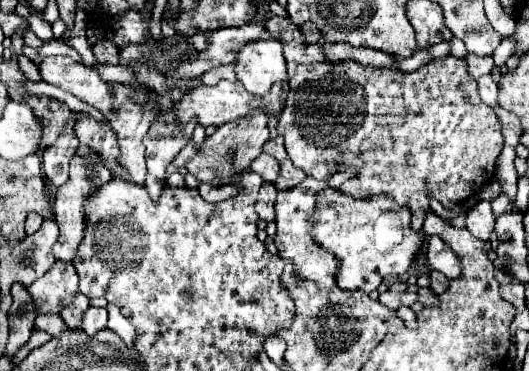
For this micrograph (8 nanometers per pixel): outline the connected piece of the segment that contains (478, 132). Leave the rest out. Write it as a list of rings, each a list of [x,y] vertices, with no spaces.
[[[271,17],[265,27],[271,33],[281,33],[289,73],[289,93],[285,109],[279,115],[277,131],[283,135],[287,155],[295,167],[323,181],[339,169],[357,169],[357,175],[351,177],[341,191],[355,199],[391,195],[399,205],[411,209],[411,227],[415,231],[423,229],[431,199],[437,199],[445,209],[451,209],[455,203],[471,197],[493,181],[495,161],[503,149],[503,125],[495,111],[481,101],[477,81],[467,73],[463,59],[451,55],[431,59],[413,73],[389,67],[363,67],[351,59],[333,65],[325,59],[319,45],[303,45],[301,31],[289,17]]]

